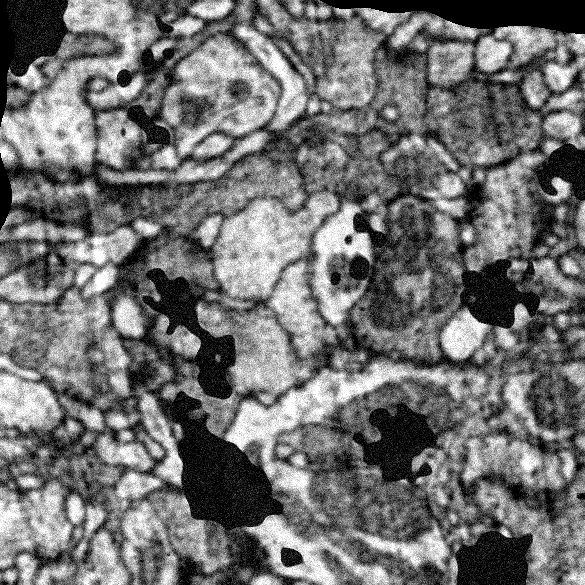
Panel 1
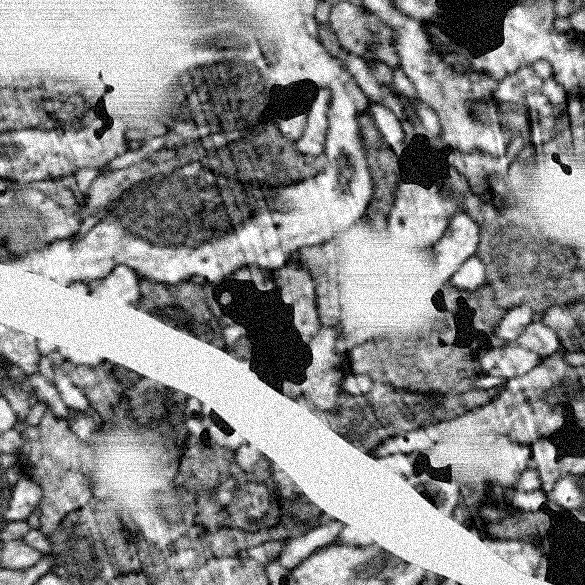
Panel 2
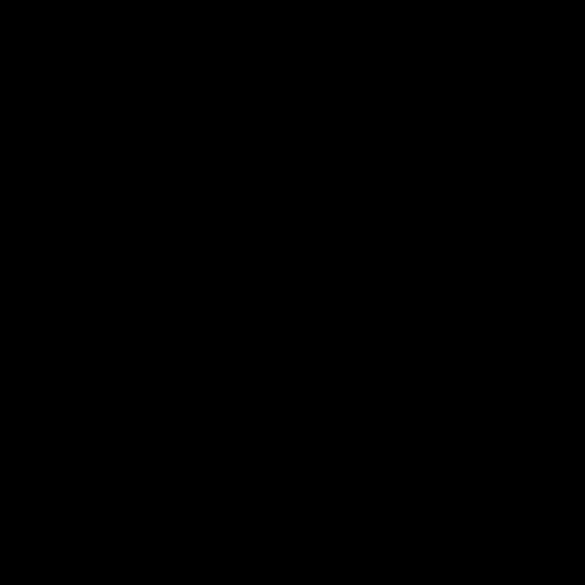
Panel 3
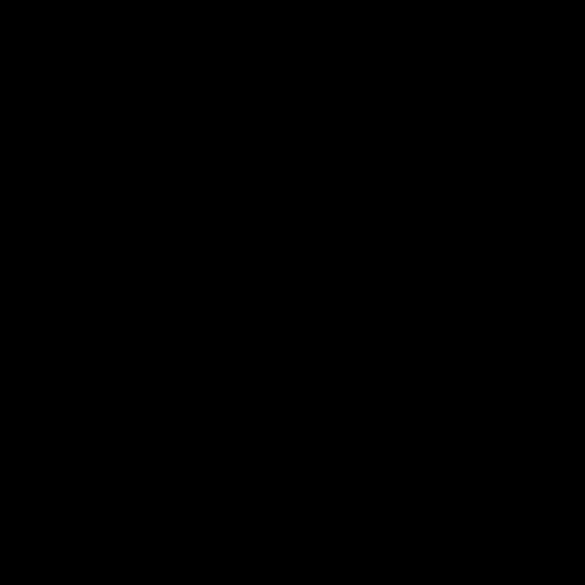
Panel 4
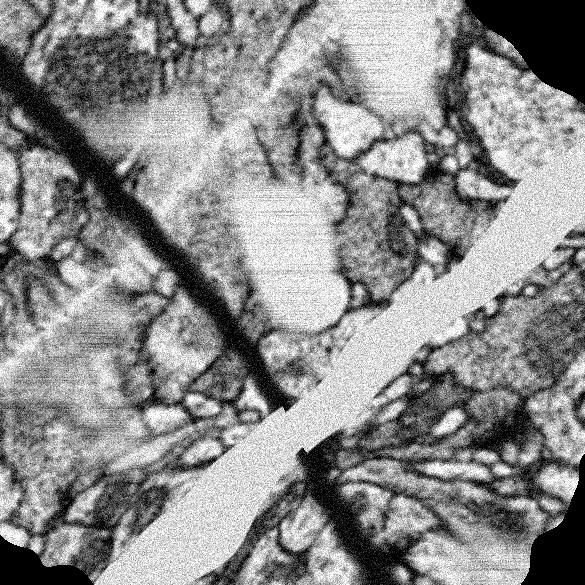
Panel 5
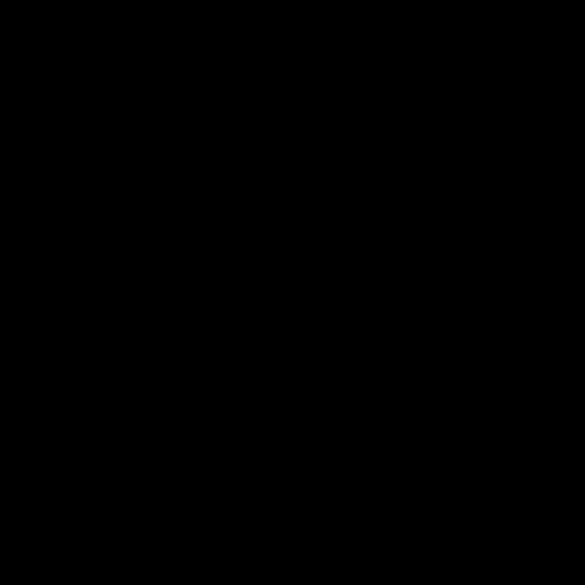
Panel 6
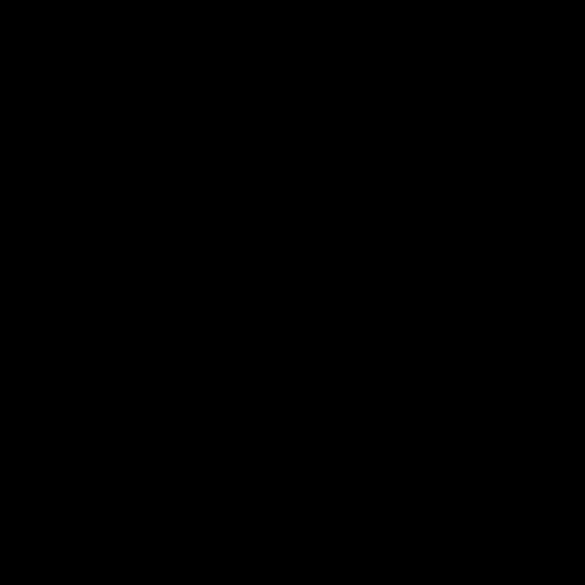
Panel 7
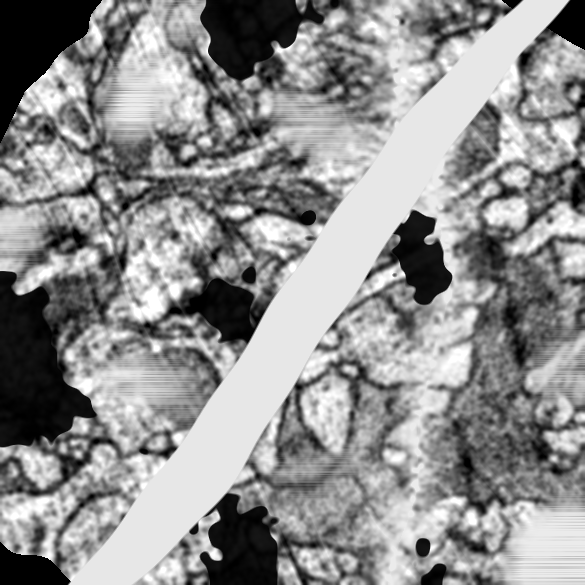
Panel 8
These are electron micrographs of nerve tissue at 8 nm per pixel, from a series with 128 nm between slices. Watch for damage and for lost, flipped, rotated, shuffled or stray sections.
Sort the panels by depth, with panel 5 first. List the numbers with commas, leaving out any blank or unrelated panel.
5, 1, 2, 8

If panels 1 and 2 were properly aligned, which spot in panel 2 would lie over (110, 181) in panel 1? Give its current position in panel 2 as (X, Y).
(514, 421)

